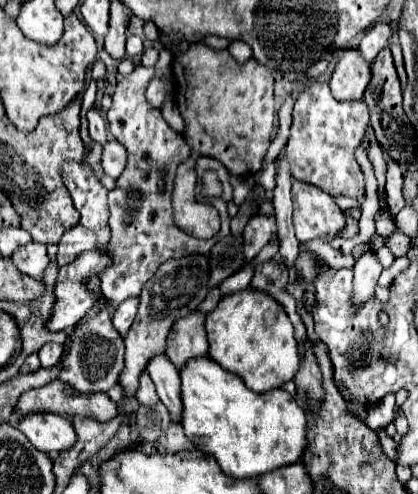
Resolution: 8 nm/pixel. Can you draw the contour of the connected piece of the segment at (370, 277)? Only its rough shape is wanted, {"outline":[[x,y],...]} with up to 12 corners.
{"outline":[[371,249],[355,261],[353,309],[375,295],[381,263]]}

